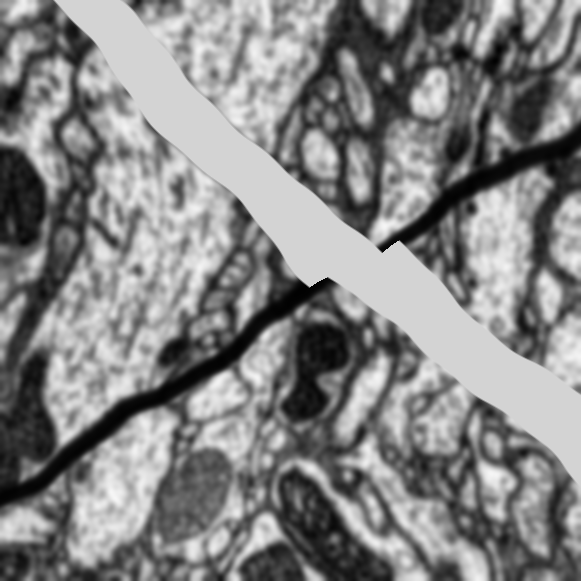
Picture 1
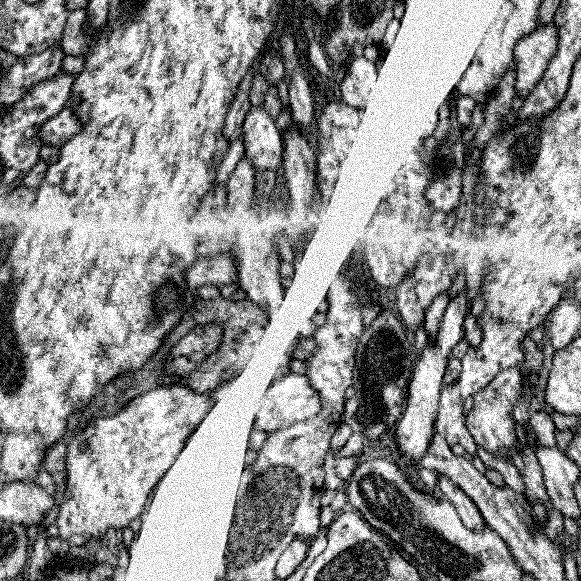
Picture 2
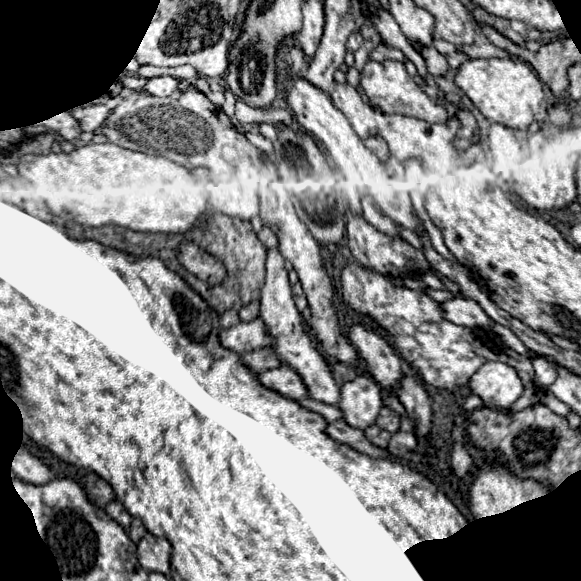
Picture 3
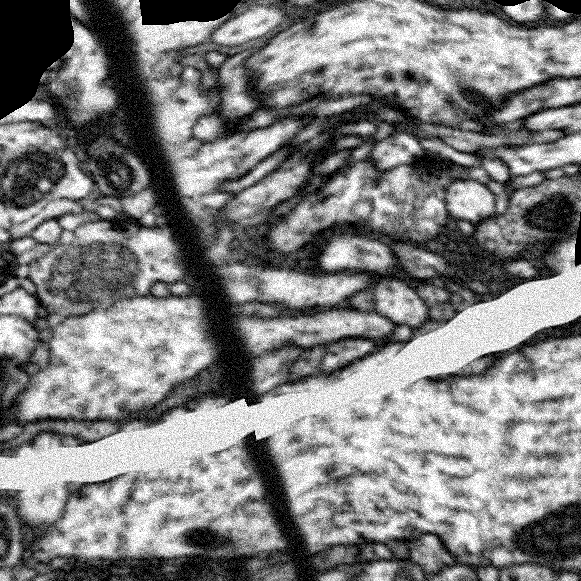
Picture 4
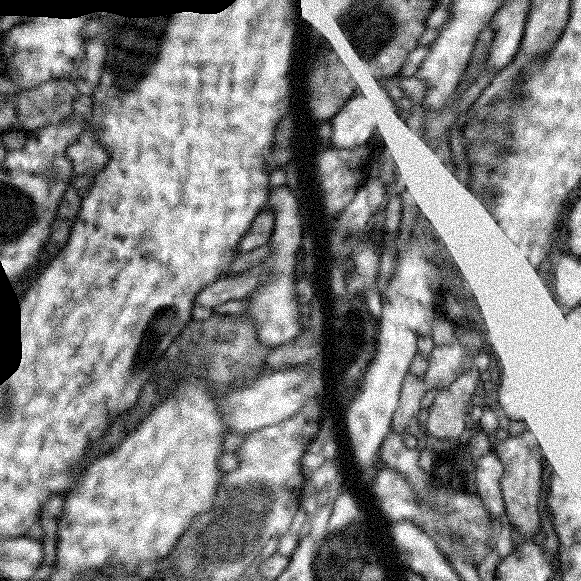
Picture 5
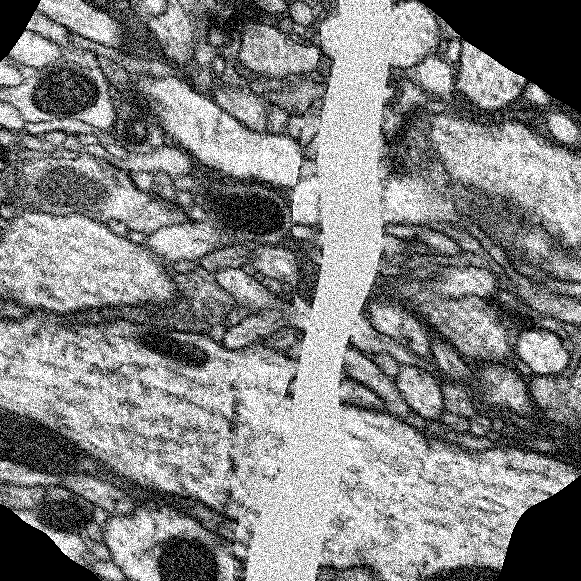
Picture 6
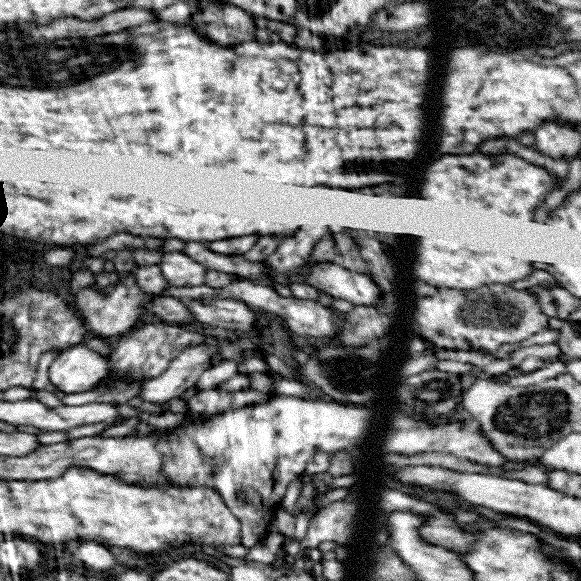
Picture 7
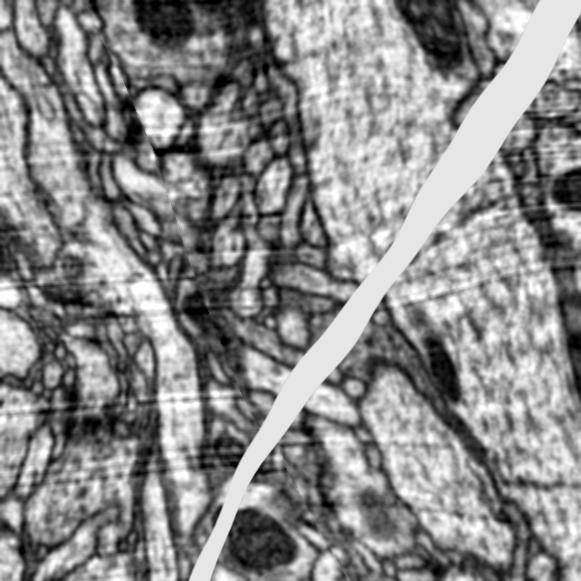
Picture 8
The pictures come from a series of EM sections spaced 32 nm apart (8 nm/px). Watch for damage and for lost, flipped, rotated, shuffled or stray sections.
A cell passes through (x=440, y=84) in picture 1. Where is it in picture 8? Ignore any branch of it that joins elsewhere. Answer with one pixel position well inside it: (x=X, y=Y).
(x=157, y=113)

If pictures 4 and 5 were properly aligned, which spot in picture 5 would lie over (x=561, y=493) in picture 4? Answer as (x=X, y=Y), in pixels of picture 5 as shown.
(x=169, y=55)

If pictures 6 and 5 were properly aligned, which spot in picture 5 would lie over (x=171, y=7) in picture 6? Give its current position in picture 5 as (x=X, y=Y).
(x=410, y=516)

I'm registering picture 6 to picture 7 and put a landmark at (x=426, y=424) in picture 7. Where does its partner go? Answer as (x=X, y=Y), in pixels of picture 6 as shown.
(x=139, y=101)

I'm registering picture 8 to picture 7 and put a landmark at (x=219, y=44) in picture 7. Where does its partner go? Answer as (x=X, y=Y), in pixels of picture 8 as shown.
(x=456, y=116)

